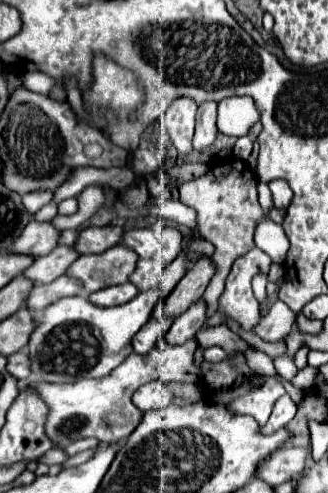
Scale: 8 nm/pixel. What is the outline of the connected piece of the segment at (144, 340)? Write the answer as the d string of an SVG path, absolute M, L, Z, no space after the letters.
M149 319L139 331L137 335L133 337L131 345L133 345L133 351L139 353L139 355L145 355L149 353L163 337L163 333L171 327L171 321L161 321L161 319Z

